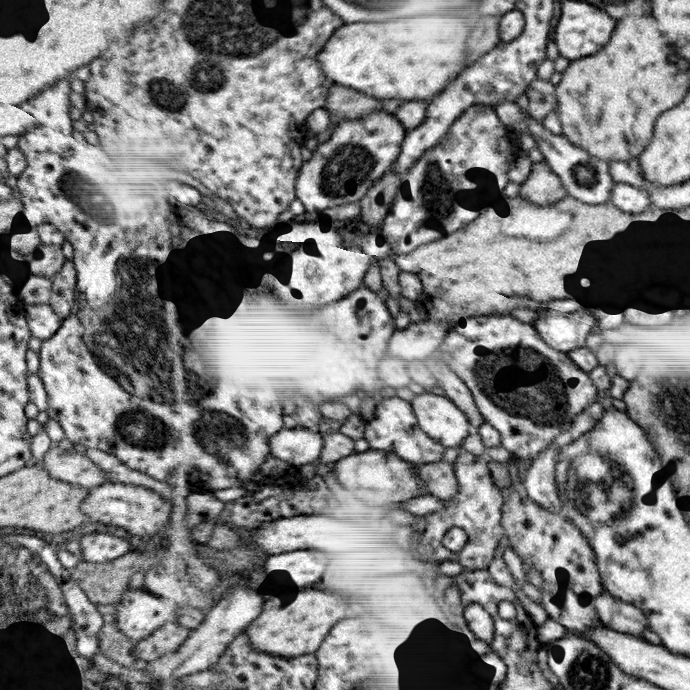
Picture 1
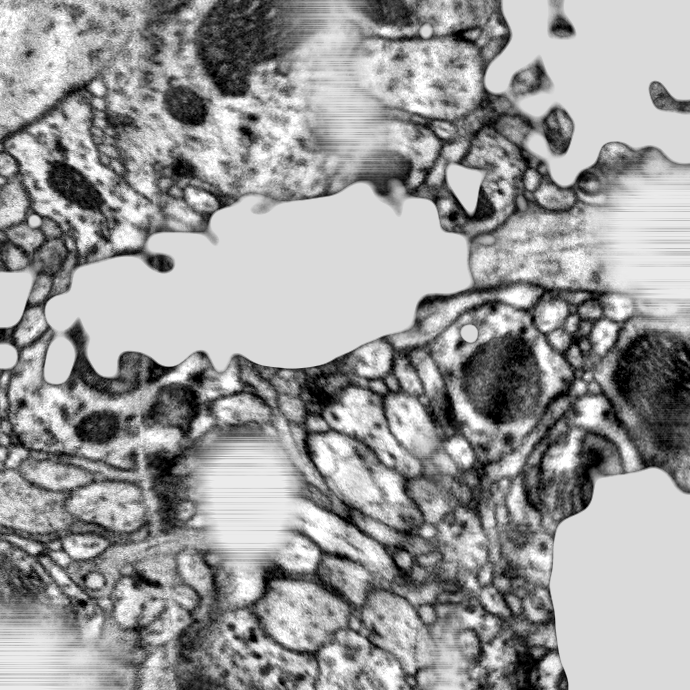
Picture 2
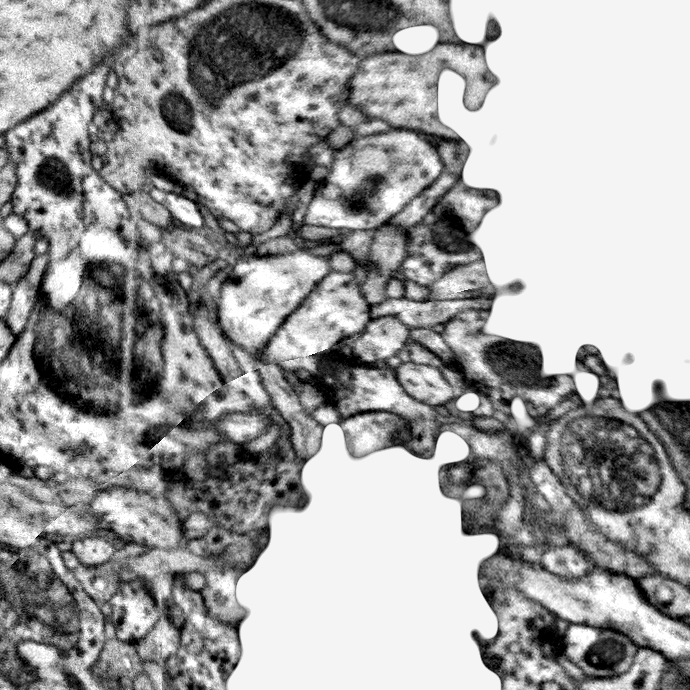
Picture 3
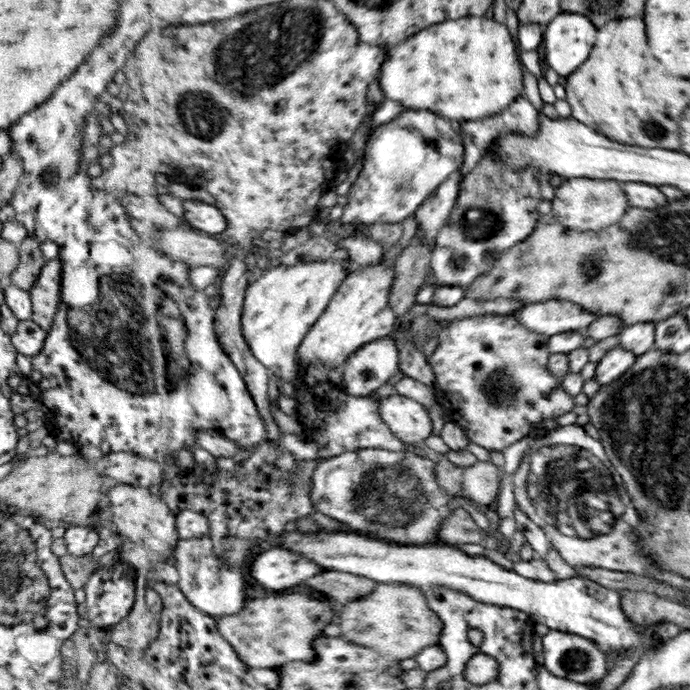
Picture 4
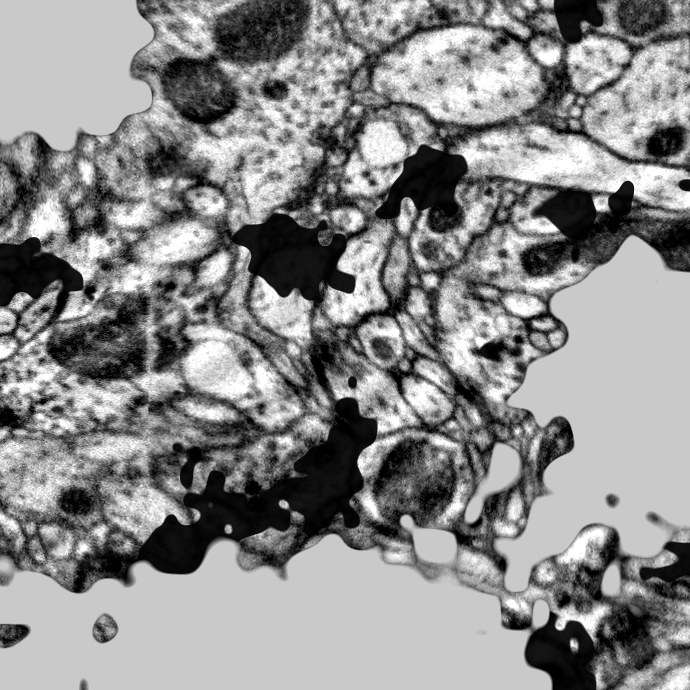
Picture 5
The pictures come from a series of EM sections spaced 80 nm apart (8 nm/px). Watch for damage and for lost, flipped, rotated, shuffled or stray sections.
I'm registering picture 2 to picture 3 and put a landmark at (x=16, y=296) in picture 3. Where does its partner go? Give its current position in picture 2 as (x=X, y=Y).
(x=55, y=283)

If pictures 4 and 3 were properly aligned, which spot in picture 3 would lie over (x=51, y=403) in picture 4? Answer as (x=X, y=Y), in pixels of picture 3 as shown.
(x=0, y=429)

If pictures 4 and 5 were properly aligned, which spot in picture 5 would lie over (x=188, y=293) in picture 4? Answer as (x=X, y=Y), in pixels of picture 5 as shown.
(x=197, y=285)

